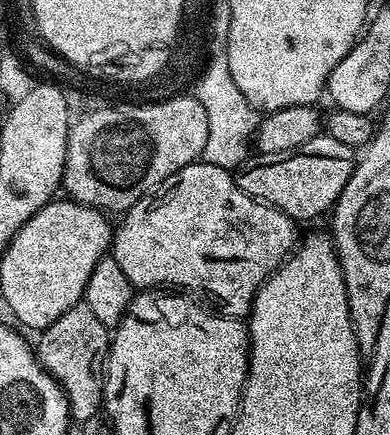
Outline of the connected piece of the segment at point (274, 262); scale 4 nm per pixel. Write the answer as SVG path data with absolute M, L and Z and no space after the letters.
M205 159L194 161L169 175L165 183L126 210L121 220L123 222L113 233L113 256L132 287L151 291L156 287L176 285L179 288L176 290L200 293L204 297L202 300L224 317L246 318L255 302L255 292L291 256L297 244L297 225L288 213L245 195L245 191L237 187L232 170L210 165Z

